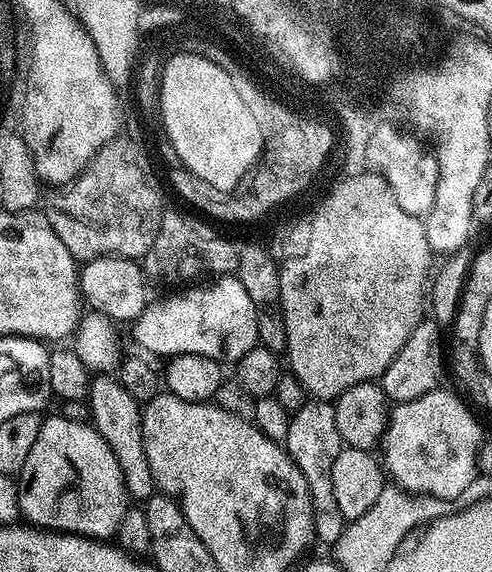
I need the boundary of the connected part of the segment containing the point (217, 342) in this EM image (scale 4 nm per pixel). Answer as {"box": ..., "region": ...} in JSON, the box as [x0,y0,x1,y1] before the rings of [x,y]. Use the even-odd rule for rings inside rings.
{"box":[134,274,259,361],"region":[[[234,274],[212,278],[204,287],[191,285],[179,289],[176,295],[167,295],[164,299],[148,302],[138,319],[134,320],[135,339],[147,351],[155,355],[170,357],[181,353],[197,353],[210,359],[220,361],[237,361],[250,347],[259,343],[257,333],[257,313],[253,313],[253,301],[249,301],[249,293],[245,293],[245,285]]]}

